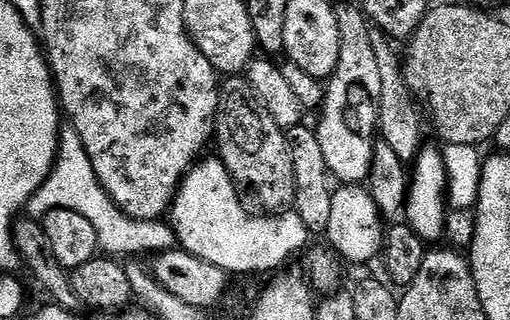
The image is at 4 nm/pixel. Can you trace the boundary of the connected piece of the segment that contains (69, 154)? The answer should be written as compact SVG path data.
M70 127L62 130L59 138L59 156L55 158L55 166L52 167L47 182L32 195L25 213L28 218L42 219L45 215L49 215L49 211L57 211L58 209L77 211L77 215L85 215L85 219L89 219L89 223L93 223L94 229L97 230L100 250L115 259L131 259L136 255L143 255L139 253L158 255L167 252L169 249L176 248L177 245L175 230L168 222L166 225L166 220L134 221L132 217L125 215L116 207L111 196L107 194L105 187L99 182L97 171L93 169L93 163L81 143L81 135L77 135L77 131Z

